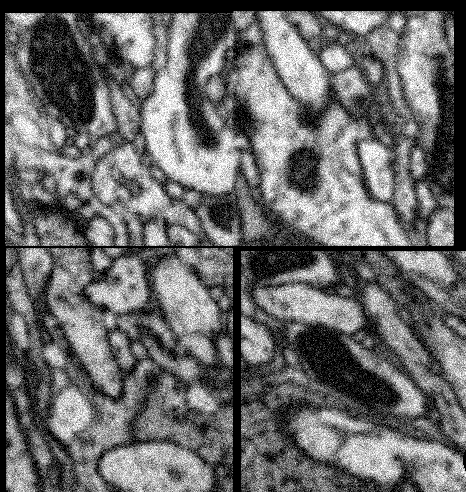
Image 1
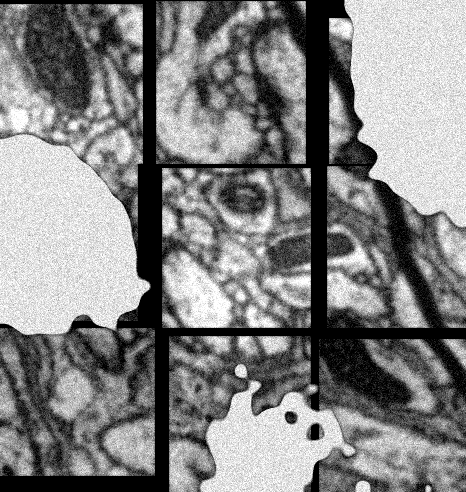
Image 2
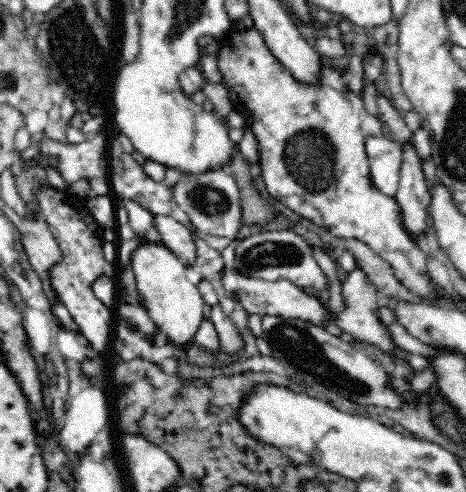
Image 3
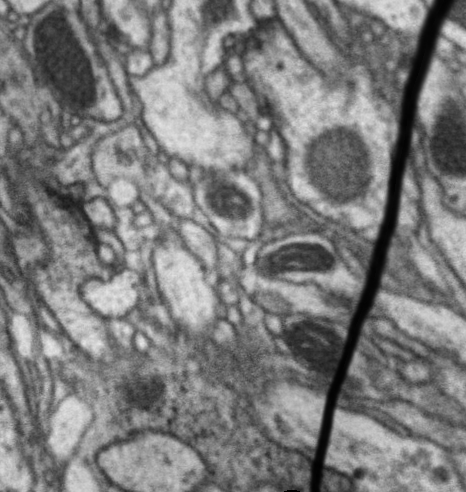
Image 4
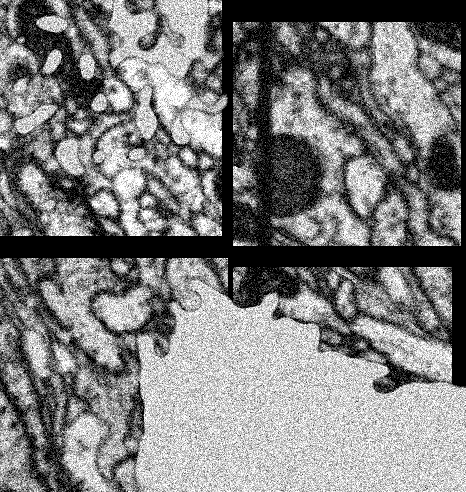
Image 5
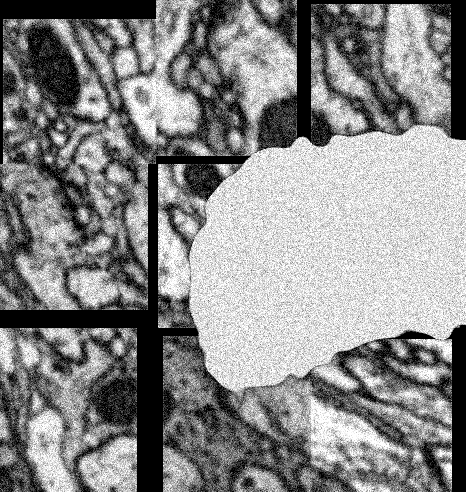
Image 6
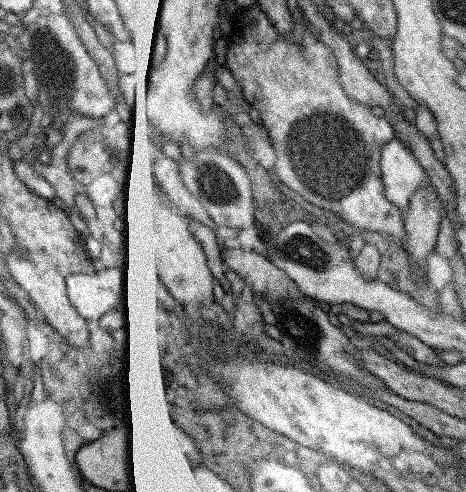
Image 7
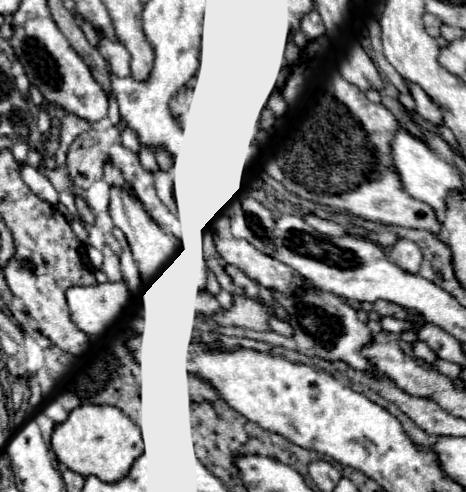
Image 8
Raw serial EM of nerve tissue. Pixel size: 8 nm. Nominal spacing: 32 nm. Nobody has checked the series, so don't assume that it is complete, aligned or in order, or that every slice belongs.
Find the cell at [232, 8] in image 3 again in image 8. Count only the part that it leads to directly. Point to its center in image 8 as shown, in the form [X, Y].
[312, 26]

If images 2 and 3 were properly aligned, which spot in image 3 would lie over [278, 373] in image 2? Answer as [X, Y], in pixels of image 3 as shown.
[238, 373]

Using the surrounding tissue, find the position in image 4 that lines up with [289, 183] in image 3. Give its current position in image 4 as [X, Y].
[316, 188]

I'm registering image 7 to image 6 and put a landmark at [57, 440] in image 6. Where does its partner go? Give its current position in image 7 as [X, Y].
[57, 432]

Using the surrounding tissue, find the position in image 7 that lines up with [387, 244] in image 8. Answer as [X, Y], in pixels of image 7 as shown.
[356, 246]

